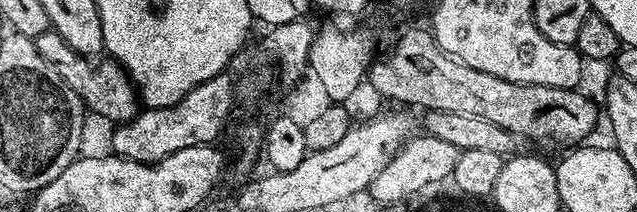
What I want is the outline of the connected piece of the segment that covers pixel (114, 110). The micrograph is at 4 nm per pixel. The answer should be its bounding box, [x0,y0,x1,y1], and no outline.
[34,30,141,122]

